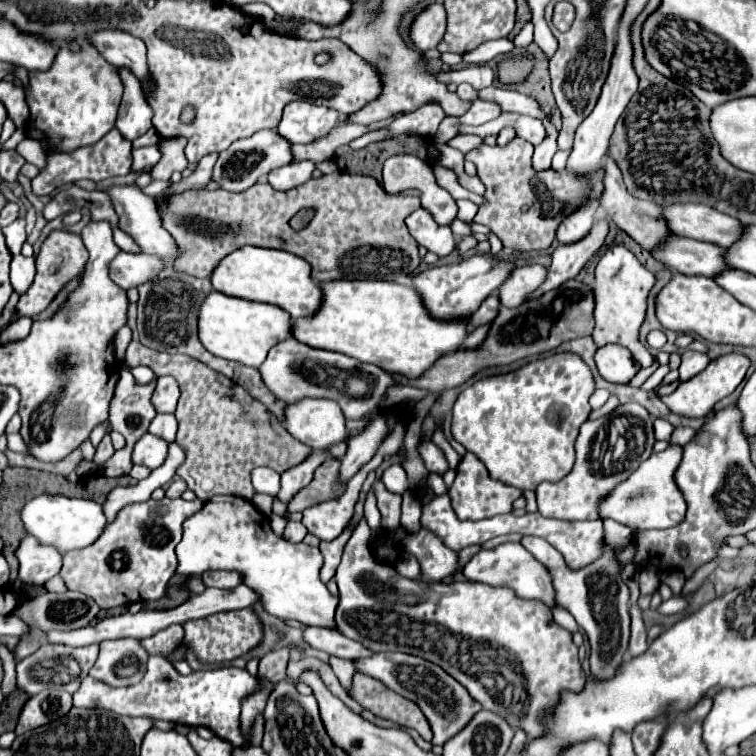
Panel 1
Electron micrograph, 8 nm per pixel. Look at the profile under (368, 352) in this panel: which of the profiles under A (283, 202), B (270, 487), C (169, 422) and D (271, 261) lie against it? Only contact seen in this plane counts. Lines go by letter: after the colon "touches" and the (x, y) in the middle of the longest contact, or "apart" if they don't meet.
A: touches (359, 279)
B: apart
C: apart
D: touches (317, 308)

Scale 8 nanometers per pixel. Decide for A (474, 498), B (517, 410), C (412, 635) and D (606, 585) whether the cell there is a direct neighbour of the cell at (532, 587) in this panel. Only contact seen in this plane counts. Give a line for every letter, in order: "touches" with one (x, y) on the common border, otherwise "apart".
A: apart
B: apart
C: touches (513, 591)
D: touches (544, 566)

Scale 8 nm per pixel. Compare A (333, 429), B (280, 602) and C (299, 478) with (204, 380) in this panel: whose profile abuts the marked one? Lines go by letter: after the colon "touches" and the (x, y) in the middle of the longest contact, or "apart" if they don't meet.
A: touches (294, 437)
B: touches (228, 494)
C: touches (296, 464)

